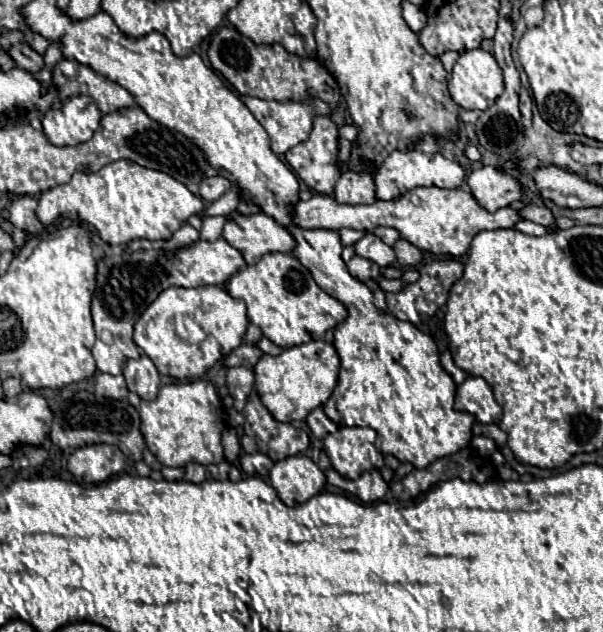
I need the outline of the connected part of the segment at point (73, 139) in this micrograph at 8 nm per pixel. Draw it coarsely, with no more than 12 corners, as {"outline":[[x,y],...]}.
{"outline":[[70,97],[48,111],[42,131],[52,145],[88,141],[102,113],[92,97]]}

